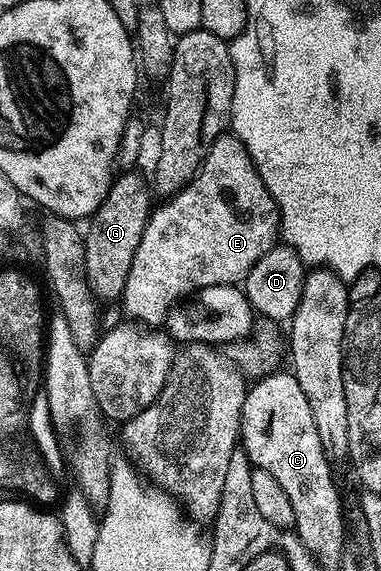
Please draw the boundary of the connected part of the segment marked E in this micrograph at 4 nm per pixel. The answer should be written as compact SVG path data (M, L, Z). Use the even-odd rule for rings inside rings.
M233 135L217 137L194 178L178 193L163 201L166 202L159 209L157 206L151 212L144 227L144 239L140 239L140 247L136 247L132 271L128 271L120 298L120 305L126 308L127 315L135 317L130 319L143 321L146 327L161 326L176 305L202 289L245 282L252 267L264 259L266 252L274 248L280 237L278 208L268 187L264 187L264 179L260 179L244 143Z

